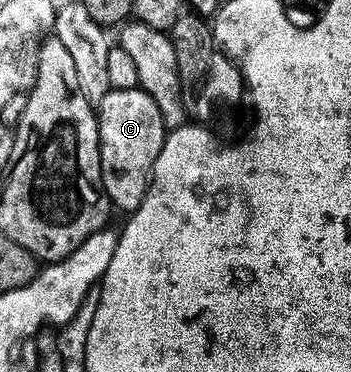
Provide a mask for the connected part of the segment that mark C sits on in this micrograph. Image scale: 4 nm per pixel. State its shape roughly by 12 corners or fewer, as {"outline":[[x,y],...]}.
{"outline":[[138,86],[101,104],[103,188],[141,205],[167,138]]}

